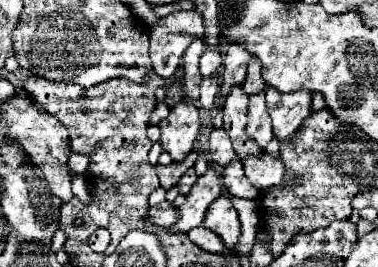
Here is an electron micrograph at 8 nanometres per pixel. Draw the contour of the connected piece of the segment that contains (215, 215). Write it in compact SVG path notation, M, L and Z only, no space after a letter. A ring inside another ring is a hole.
M218 197L218 201L210 205L204 227L218 233L228 249L234 249L240 241L240 219L238 213L228 205L228 201L228 197Z

